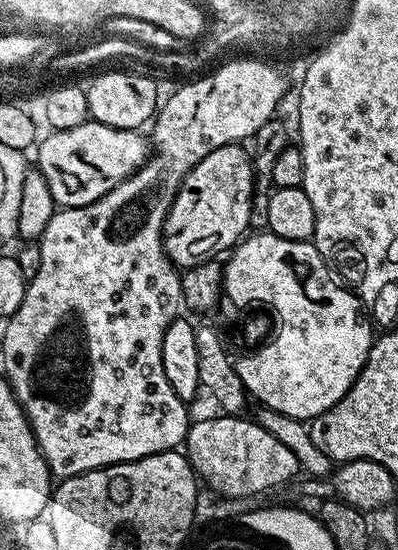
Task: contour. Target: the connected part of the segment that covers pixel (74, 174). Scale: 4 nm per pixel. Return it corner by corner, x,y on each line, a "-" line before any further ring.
94,120
77,124
77,128
68,130
51,130
48,138
38,143
39,162
37,168
41,176
45,176
45,184
49,184
49,192
53,194
56,207
88,206
101,196
105,196
117,184
121,184
131,174
135,173
149,157
149,142
142,138
139,130
122,130
106,126

